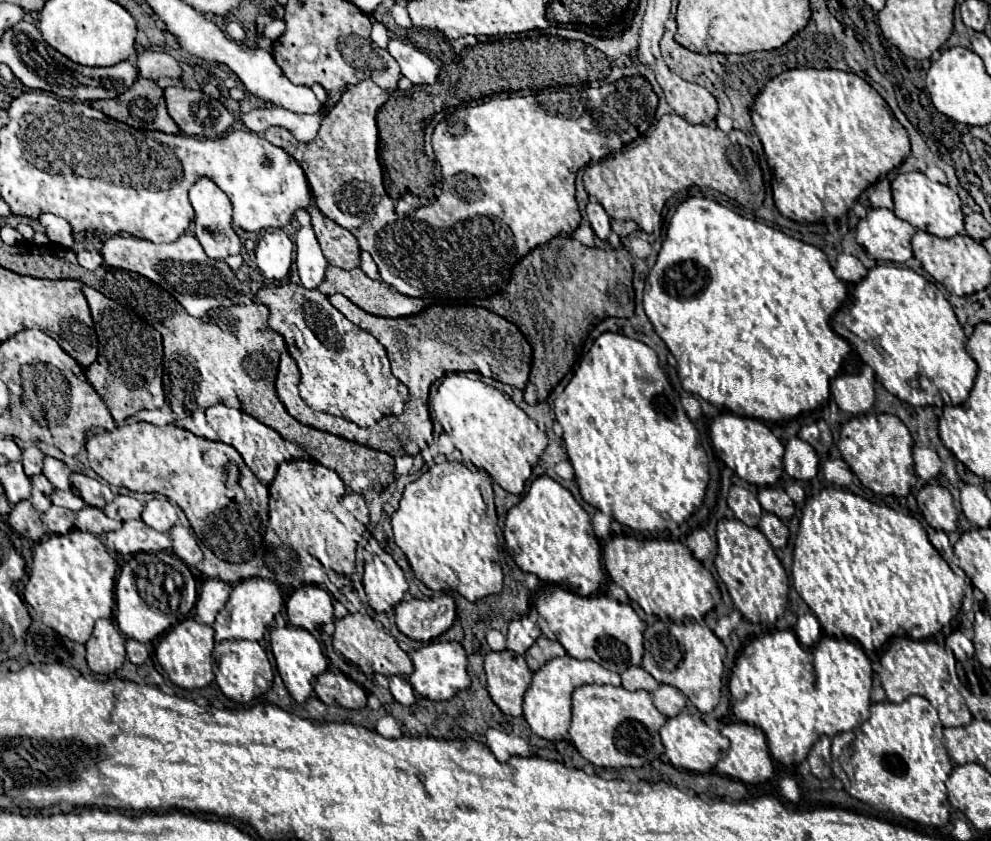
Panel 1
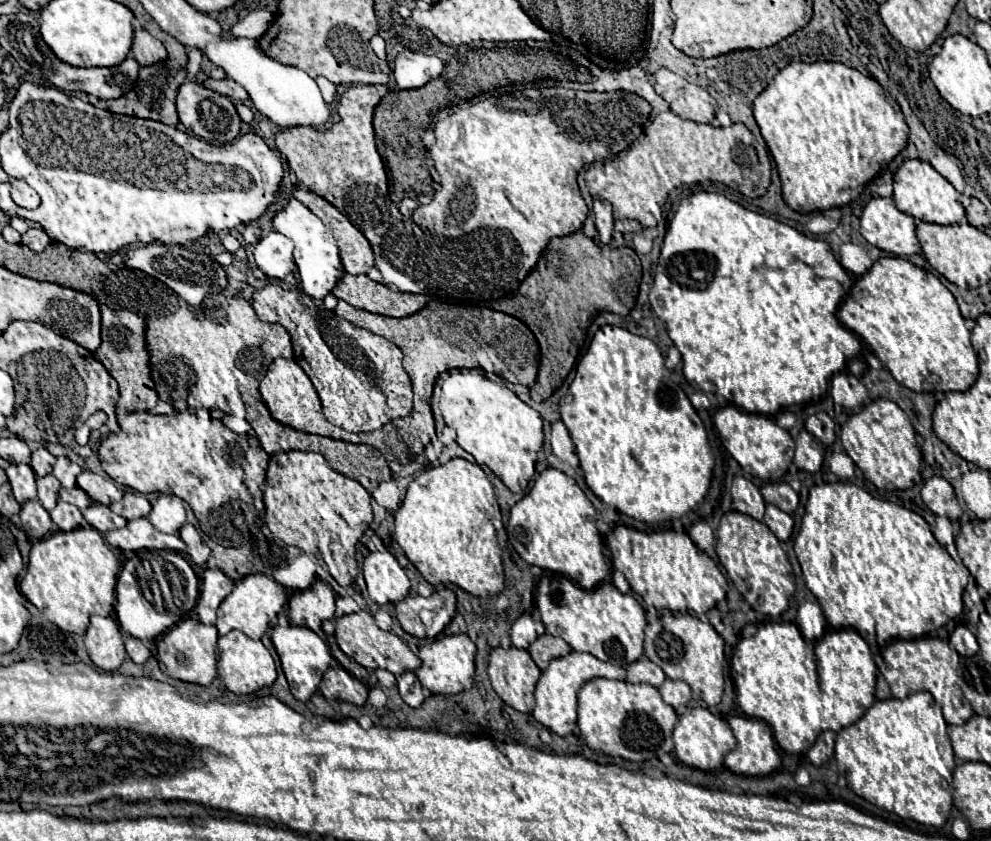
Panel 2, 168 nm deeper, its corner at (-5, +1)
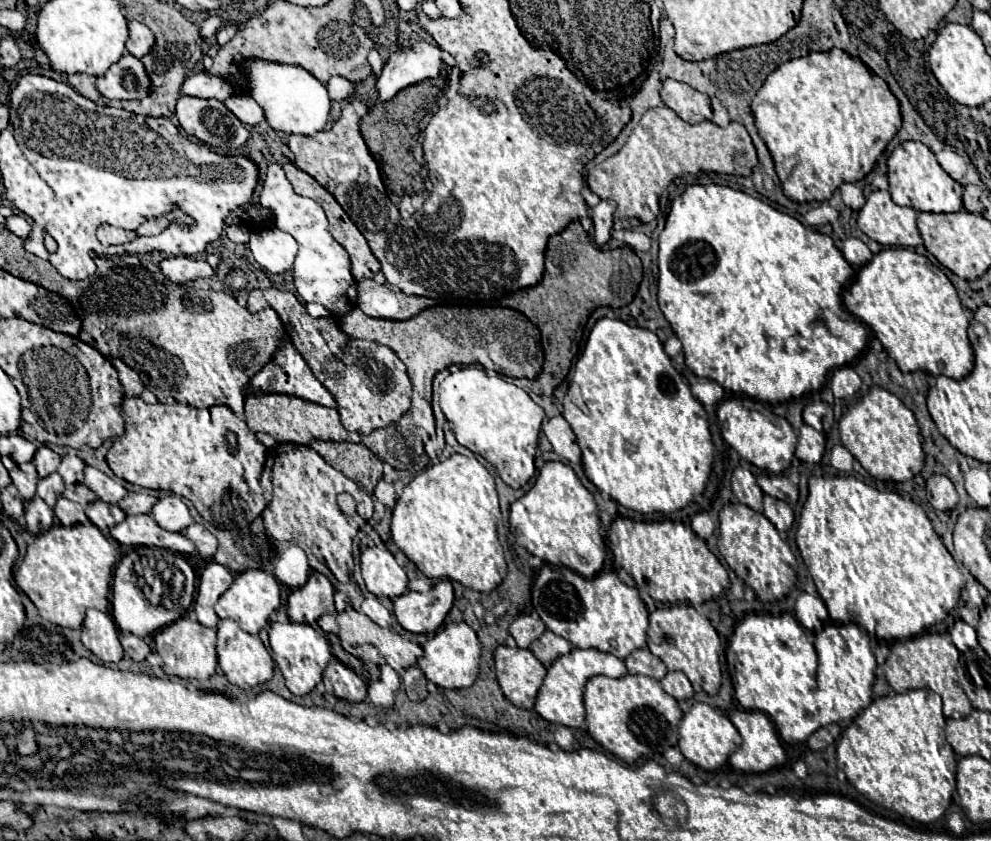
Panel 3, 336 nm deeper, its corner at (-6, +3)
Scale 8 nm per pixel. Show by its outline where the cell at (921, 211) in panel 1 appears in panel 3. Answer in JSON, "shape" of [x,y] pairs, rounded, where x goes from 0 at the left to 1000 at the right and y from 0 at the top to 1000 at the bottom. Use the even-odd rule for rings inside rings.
{"shape":[[[915,168],[901,177],[897,191],[897,229],[905,244],[915,244],[937,253],[966,253],[972,249],[972,222],[962,215],[931,170]]]}

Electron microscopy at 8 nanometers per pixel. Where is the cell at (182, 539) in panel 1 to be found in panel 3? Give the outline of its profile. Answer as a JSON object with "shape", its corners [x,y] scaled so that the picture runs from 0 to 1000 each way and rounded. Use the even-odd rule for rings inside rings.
{"shape":[[[201,622],[191,624],[189,631],[187,631],[187,636],[197,646],[199,655],[201,655],[201,660],[205,665],[211,665],[211,662],[217,660],[217,655],[219,655],[219,641],[205,624],[201,624]]]}

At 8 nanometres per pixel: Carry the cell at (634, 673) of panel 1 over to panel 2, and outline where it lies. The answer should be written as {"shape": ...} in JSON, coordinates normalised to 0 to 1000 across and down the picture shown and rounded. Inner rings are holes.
{"shape":[[[646,781],[638,791],[634,791],[634,805],[632,807],[636,812],[654,812],[654,815],[666,817],[670,812],[672,803],[670,803],[670,798],[664,791],[660,791],[652,781]]]}

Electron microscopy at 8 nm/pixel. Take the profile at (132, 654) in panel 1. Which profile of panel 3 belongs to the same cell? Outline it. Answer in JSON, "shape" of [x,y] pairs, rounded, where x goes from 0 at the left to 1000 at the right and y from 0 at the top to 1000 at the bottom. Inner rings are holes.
{"shape":[[[122,753],[122,767],[124,767],[126,776],[128,776],[134,786],[144,786],[144,784],[152,776],[150,767],[148,767],[142,757],[138,757],[138,755],[134,755],[134,753]]]}

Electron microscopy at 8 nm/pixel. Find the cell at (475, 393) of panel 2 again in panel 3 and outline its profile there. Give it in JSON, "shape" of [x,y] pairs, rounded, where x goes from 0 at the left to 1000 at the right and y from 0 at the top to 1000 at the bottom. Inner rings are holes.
{"shape":[[[455,434],[452,440],[451,451],[443,458],[443,474],[461,524],[495,551],[514,579],[526,581],[540,565],[538,548],[550,489],[528,463],[504,446],[493,448],[483,434]]]}

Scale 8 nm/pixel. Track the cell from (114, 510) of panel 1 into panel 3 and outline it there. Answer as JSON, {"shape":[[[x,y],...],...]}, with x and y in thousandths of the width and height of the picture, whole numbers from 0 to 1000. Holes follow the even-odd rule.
{"shape":[[[131,585],[126,593],[120,596],[120,603],[128,610],[128,612],[142,612],[142,610],[150,610],[152,603],[156,600],[158,591],[152,591],[148,586]]]}

